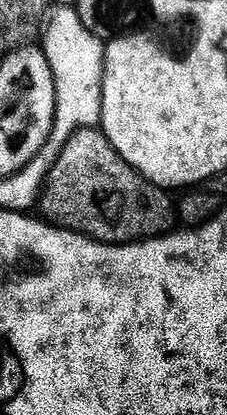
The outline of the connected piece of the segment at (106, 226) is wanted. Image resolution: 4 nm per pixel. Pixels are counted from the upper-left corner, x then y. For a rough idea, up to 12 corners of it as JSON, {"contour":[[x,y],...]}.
{"contour":[[103,128],[57,155],[39,216],[102,245],[178,217]]}

